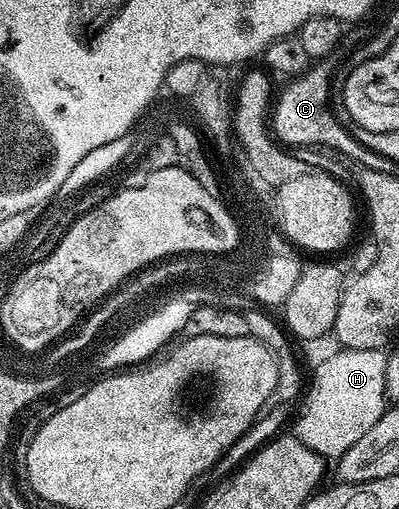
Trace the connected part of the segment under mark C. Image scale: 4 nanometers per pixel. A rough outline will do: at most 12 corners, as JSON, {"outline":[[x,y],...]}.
{"outline":[[333,59],[293,77],[272,108],[283,145],[334,144]]}

